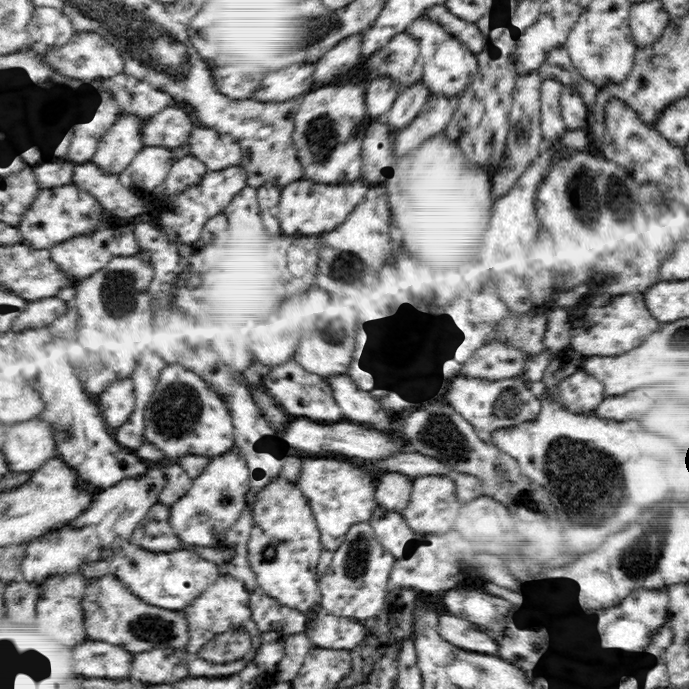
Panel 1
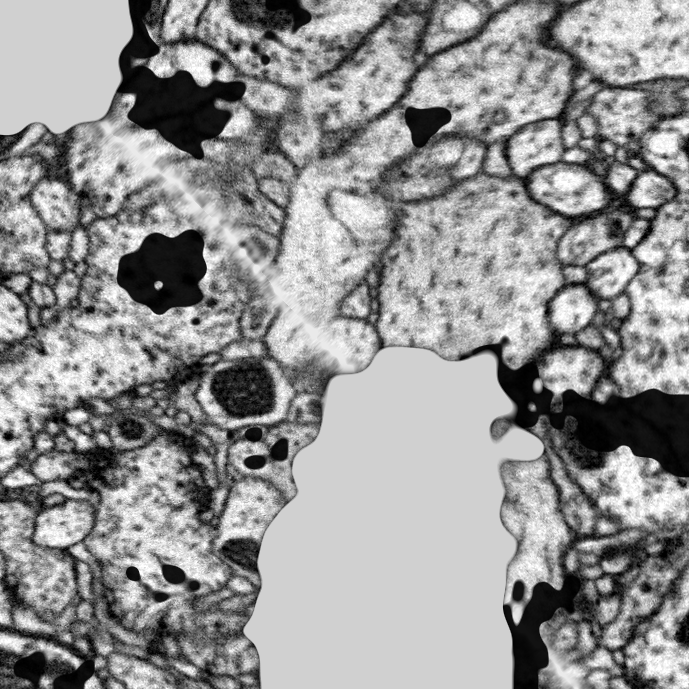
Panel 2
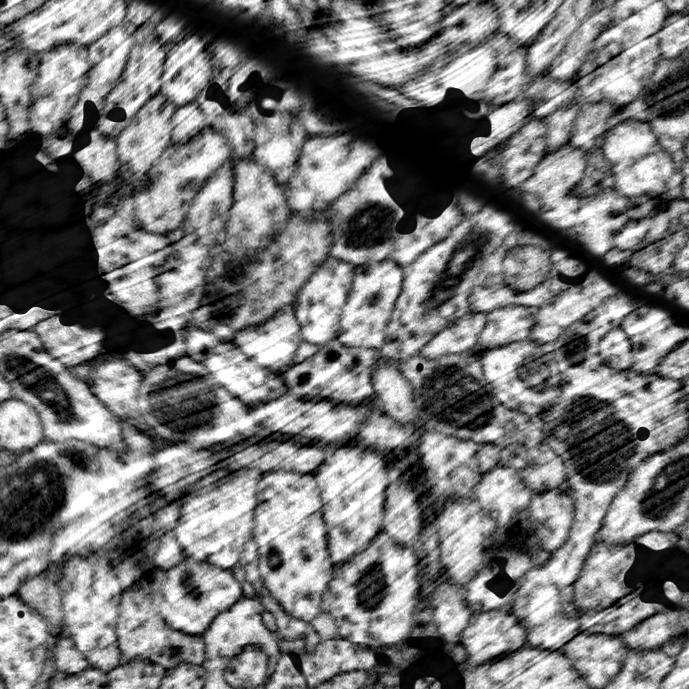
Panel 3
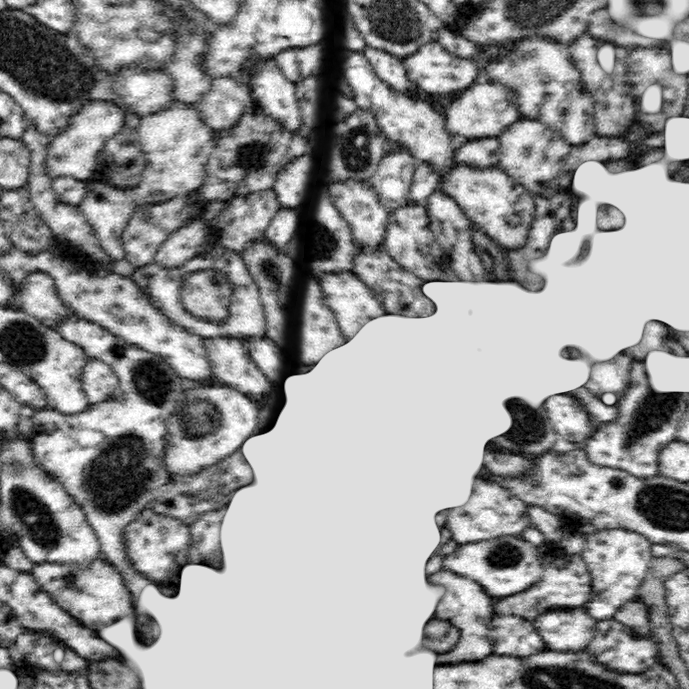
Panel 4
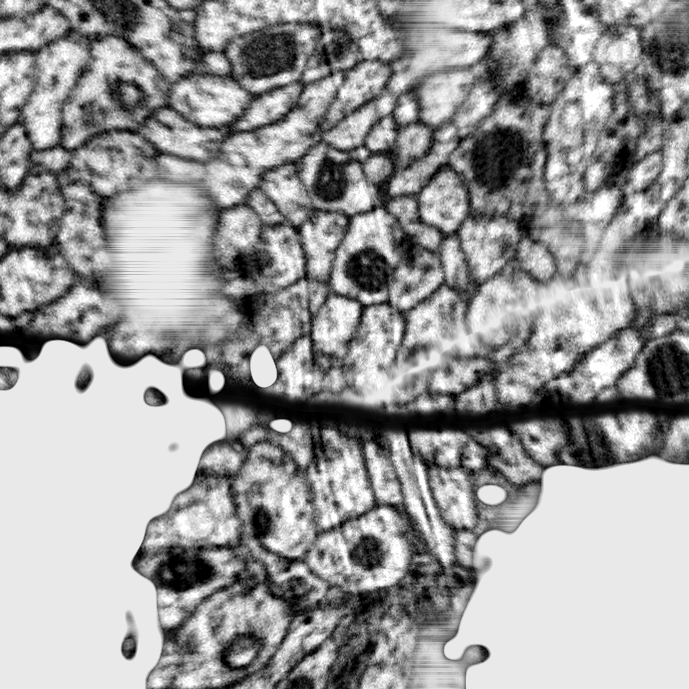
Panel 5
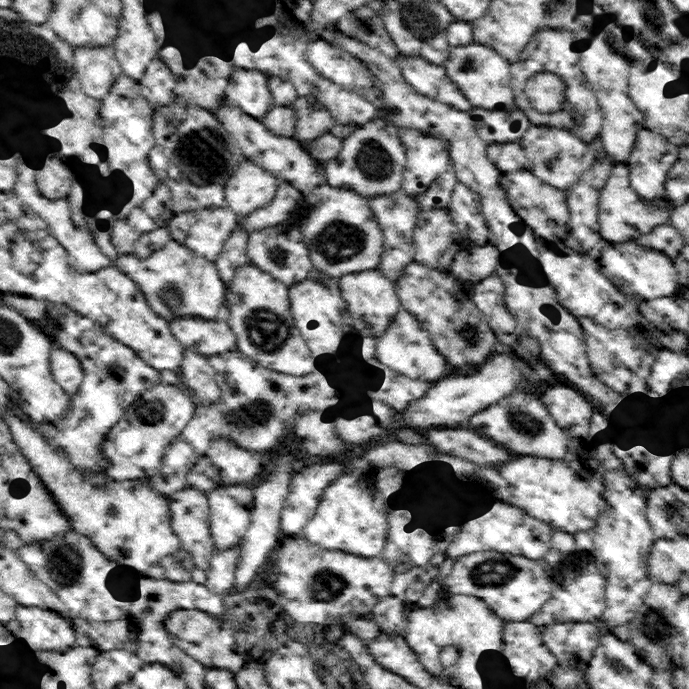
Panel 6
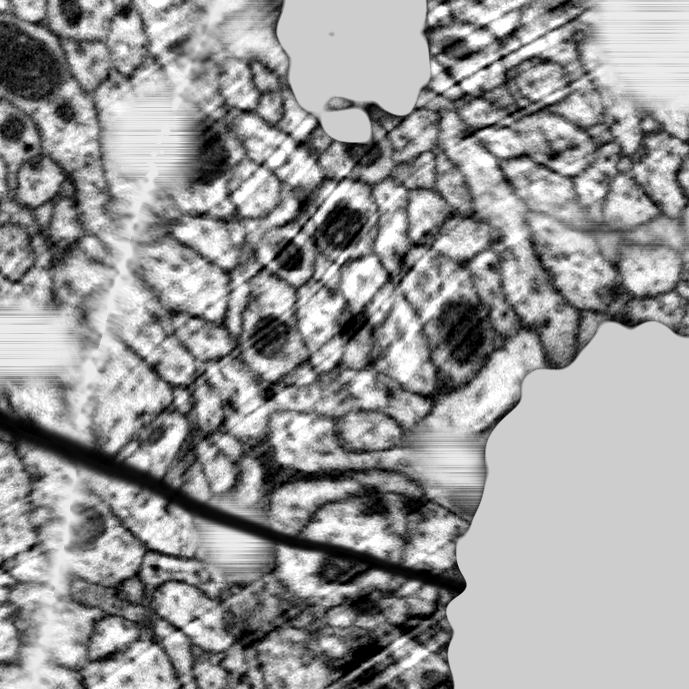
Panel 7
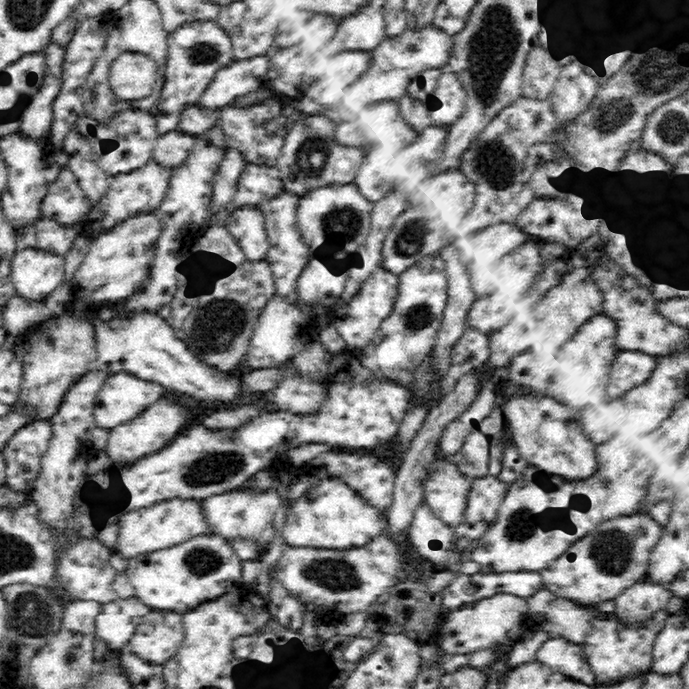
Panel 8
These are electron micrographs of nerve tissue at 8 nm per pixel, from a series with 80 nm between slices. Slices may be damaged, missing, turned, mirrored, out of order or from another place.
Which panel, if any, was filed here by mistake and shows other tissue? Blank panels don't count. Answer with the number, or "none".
2

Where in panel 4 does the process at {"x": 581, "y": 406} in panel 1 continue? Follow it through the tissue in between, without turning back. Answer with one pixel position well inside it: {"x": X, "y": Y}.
{"x": 100, "y": 380}

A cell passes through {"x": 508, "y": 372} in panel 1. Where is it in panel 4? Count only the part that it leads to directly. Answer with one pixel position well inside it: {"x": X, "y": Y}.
{"x": 232, "y": 366}

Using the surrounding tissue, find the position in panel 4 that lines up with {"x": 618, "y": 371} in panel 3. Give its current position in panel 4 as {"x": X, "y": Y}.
{"x": 98, "y": 406}

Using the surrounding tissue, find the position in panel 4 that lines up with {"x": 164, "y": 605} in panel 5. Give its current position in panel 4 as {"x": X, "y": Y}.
{"x": 505, "y": 579}

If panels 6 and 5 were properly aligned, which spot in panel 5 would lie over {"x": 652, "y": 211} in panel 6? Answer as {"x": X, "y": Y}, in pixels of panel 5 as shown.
{"x": 4, "y": 213}

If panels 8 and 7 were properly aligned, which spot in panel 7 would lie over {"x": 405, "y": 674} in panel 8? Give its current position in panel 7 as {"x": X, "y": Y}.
{"x": 272, "y": 670}

